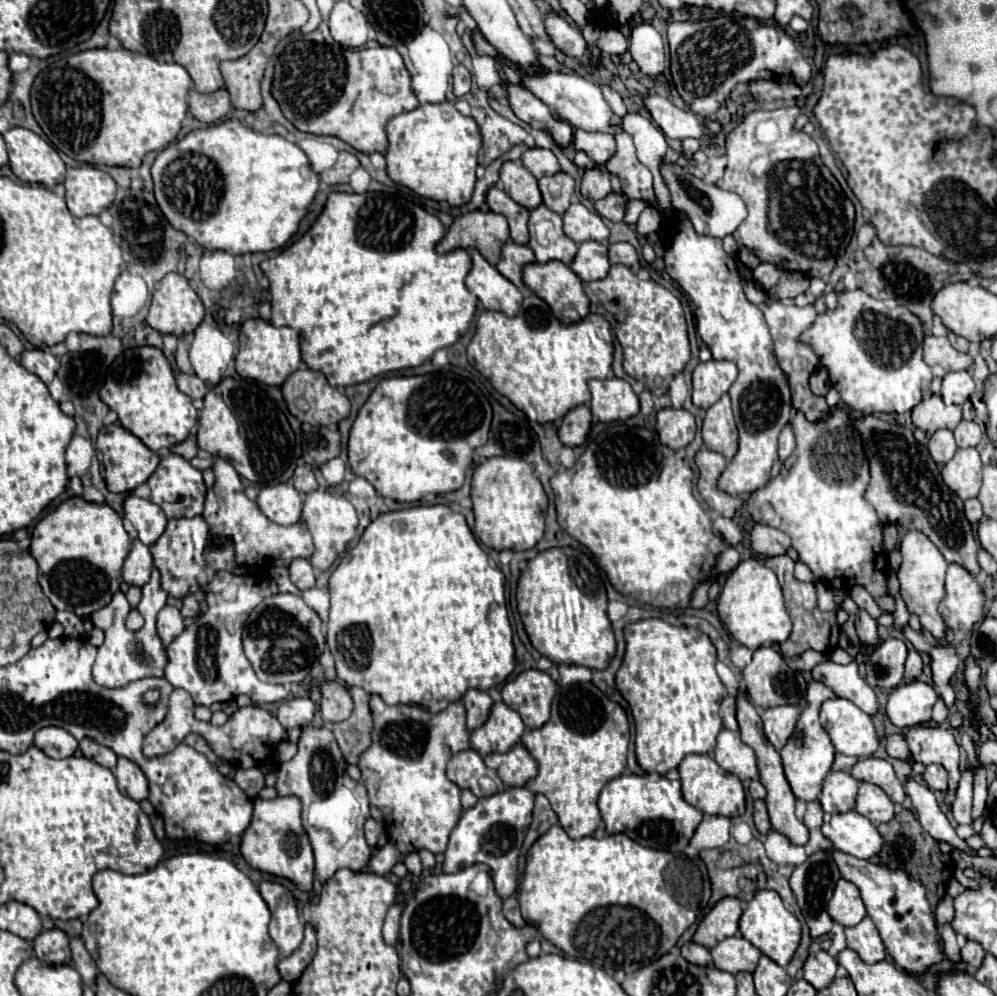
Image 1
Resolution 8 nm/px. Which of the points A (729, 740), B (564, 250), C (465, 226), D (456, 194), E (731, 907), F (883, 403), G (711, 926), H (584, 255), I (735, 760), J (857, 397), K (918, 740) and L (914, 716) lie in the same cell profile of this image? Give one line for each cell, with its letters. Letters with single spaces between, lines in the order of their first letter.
A I
B
C
D
E G
F J
H
K
L

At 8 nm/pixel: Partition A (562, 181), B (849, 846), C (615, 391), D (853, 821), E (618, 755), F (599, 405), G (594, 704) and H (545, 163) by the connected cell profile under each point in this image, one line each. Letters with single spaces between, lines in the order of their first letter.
A
B D
C F
E G
H

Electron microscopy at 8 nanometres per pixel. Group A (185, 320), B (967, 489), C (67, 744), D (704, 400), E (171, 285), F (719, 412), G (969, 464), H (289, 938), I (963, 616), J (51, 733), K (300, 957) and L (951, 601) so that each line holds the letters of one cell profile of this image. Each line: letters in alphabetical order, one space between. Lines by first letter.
A E
B G
C J
D
F
H
I L
K

